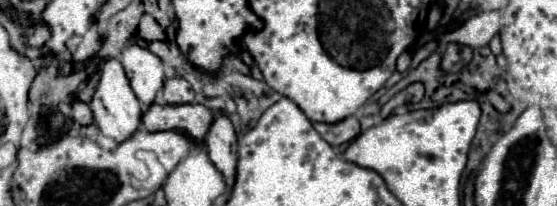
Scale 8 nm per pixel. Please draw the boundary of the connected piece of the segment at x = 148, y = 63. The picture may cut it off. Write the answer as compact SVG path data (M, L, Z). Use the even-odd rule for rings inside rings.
M132 44L122 52L122 66L130 80L130 86L142 106L154 102L156 92L164 86L164 66L162 60L150 50Z

